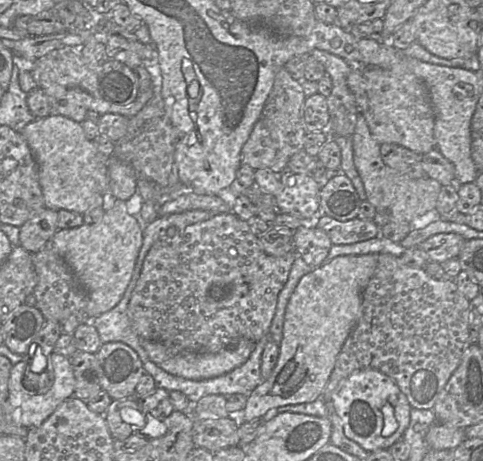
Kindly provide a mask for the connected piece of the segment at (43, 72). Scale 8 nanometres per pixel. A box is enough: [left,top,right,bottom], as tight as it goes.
[29,48,153,123]

